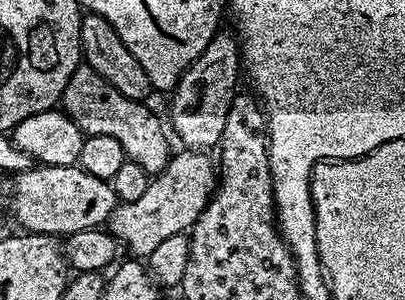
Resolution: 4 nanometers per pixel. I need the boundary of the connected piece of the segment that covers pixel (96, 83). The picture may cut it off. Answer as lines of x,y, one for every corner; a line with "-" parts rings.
80,65
71,72
71,80
67,80
67,88
63,88
60,109
86,136
111,136
119,142
128,161
139,164
151,176
160,174
164,166
169,163
171,149
166,127
145,107
144,101
136,102
116,88
111,88
95,68

